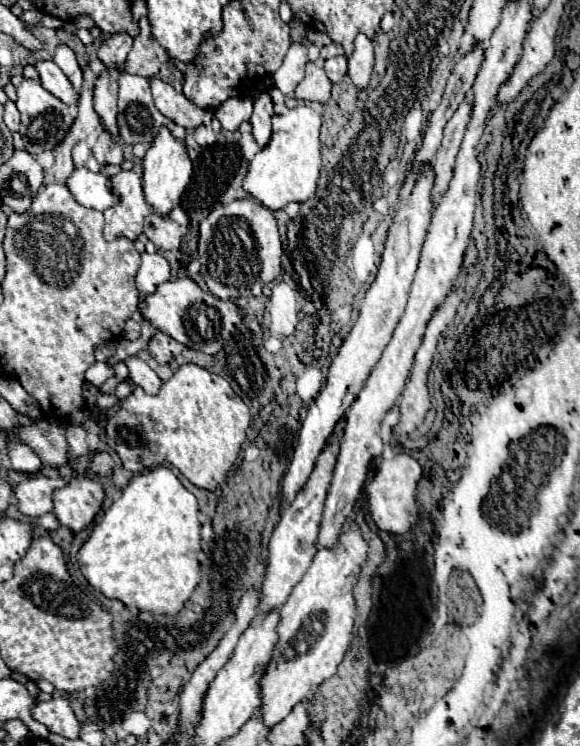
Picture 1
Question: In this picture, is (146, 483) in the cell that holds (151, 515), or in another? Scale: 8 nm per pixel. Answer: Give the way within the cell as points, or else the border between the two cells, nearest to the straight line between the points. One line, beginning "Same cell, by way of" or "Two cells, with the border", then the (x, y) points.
Same cell, by way of (145, 496)

